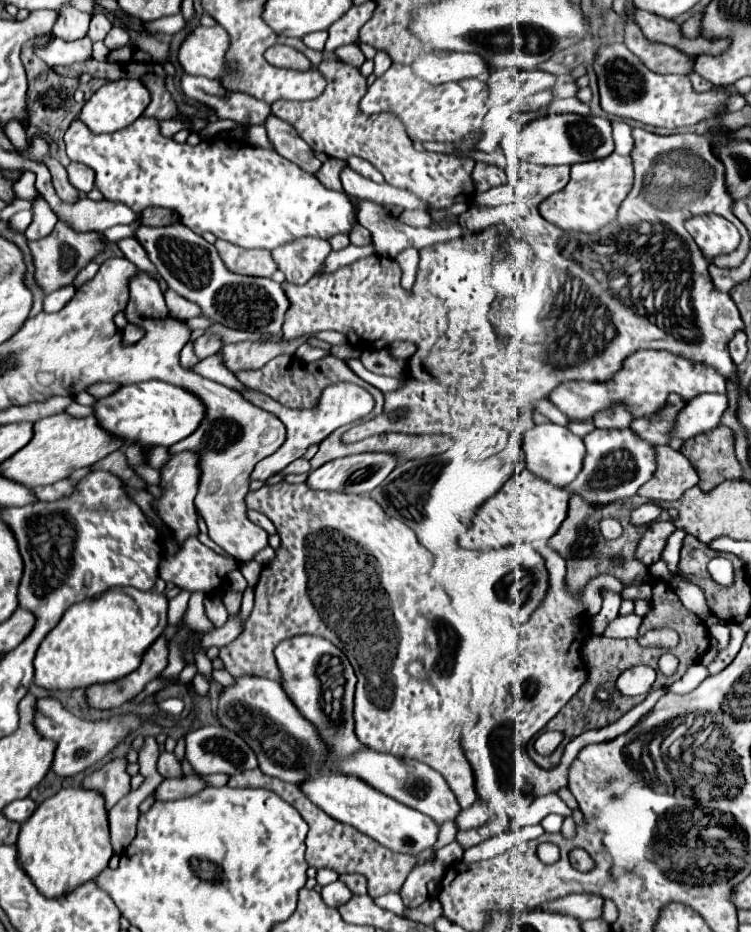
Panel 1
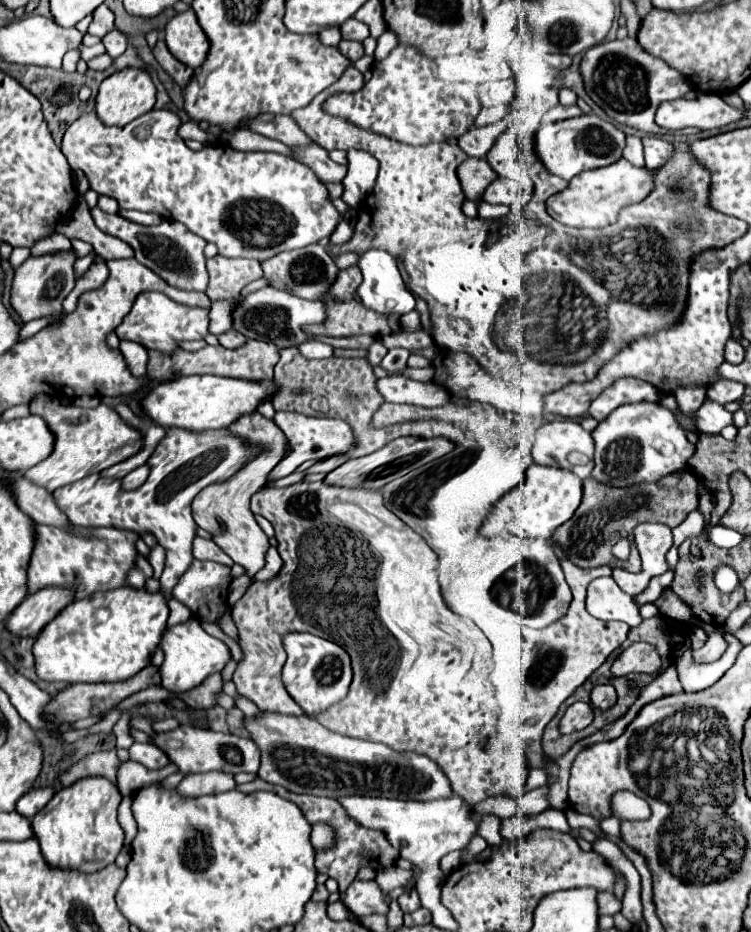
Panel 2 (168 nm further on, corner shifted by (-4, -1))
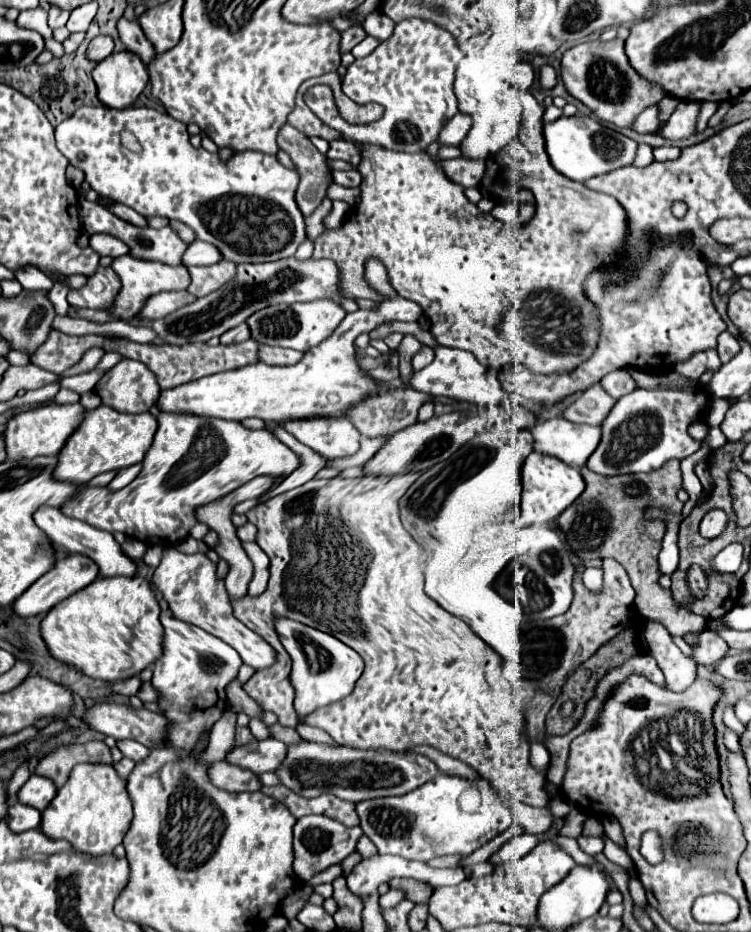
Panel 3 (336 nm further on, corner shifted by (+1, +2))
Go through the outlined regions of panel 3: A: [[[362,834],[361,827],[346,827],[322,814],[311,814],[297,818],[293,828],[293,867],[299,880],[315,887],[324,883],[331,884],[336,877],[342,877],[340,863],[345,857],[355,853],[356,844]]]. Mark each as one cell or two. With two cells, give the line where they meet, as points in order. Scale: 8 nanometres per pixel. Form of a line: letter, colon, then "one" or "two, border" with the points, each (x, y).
A: two, border (339, 863), (337, 862), (325, 869), (318, 870), (307, 883)

